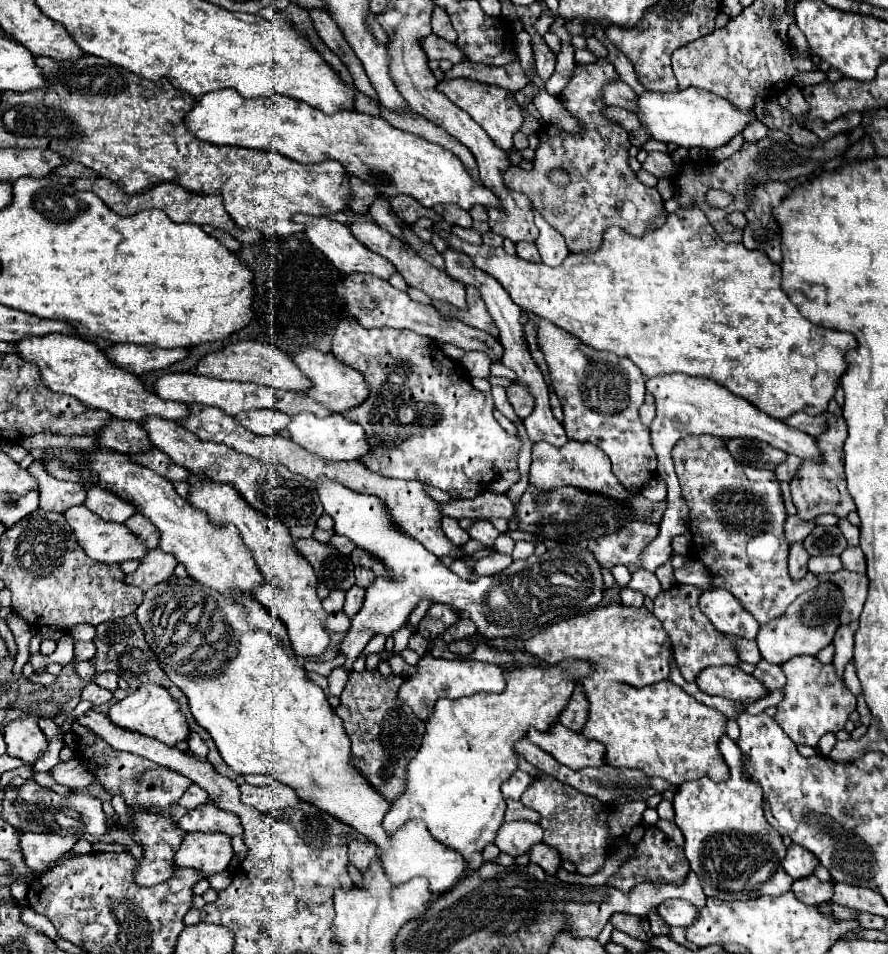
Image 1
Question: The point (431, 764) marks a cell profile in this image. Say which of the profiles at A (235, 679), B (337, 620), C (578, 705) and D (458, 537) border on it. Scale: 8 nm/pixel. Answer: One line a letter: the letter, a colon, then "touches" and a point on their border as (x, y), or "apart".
A: touches (429, 832)
B: apart
C: touches (568, 700)
D: apart

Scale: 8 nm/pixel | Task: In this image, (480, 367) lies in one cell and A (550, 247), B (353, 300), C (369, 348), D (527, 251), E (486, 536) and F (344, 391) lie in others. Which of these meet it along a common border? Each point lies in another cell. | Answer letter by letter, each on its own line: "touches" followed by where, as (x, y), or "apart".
A: apart
B: touches (481, 352)
C: touches (463, 369)
D: apart
E: apart
F: apart

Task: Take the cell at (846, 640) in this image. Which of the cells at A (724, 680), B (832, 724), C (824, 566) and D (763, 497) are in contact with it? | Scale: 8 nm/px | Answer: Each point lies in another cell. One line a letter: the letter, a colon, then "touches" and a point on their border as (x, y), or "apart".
A: apart
B: touches (836, 672)
C: apart
D: touches (849, 622)

